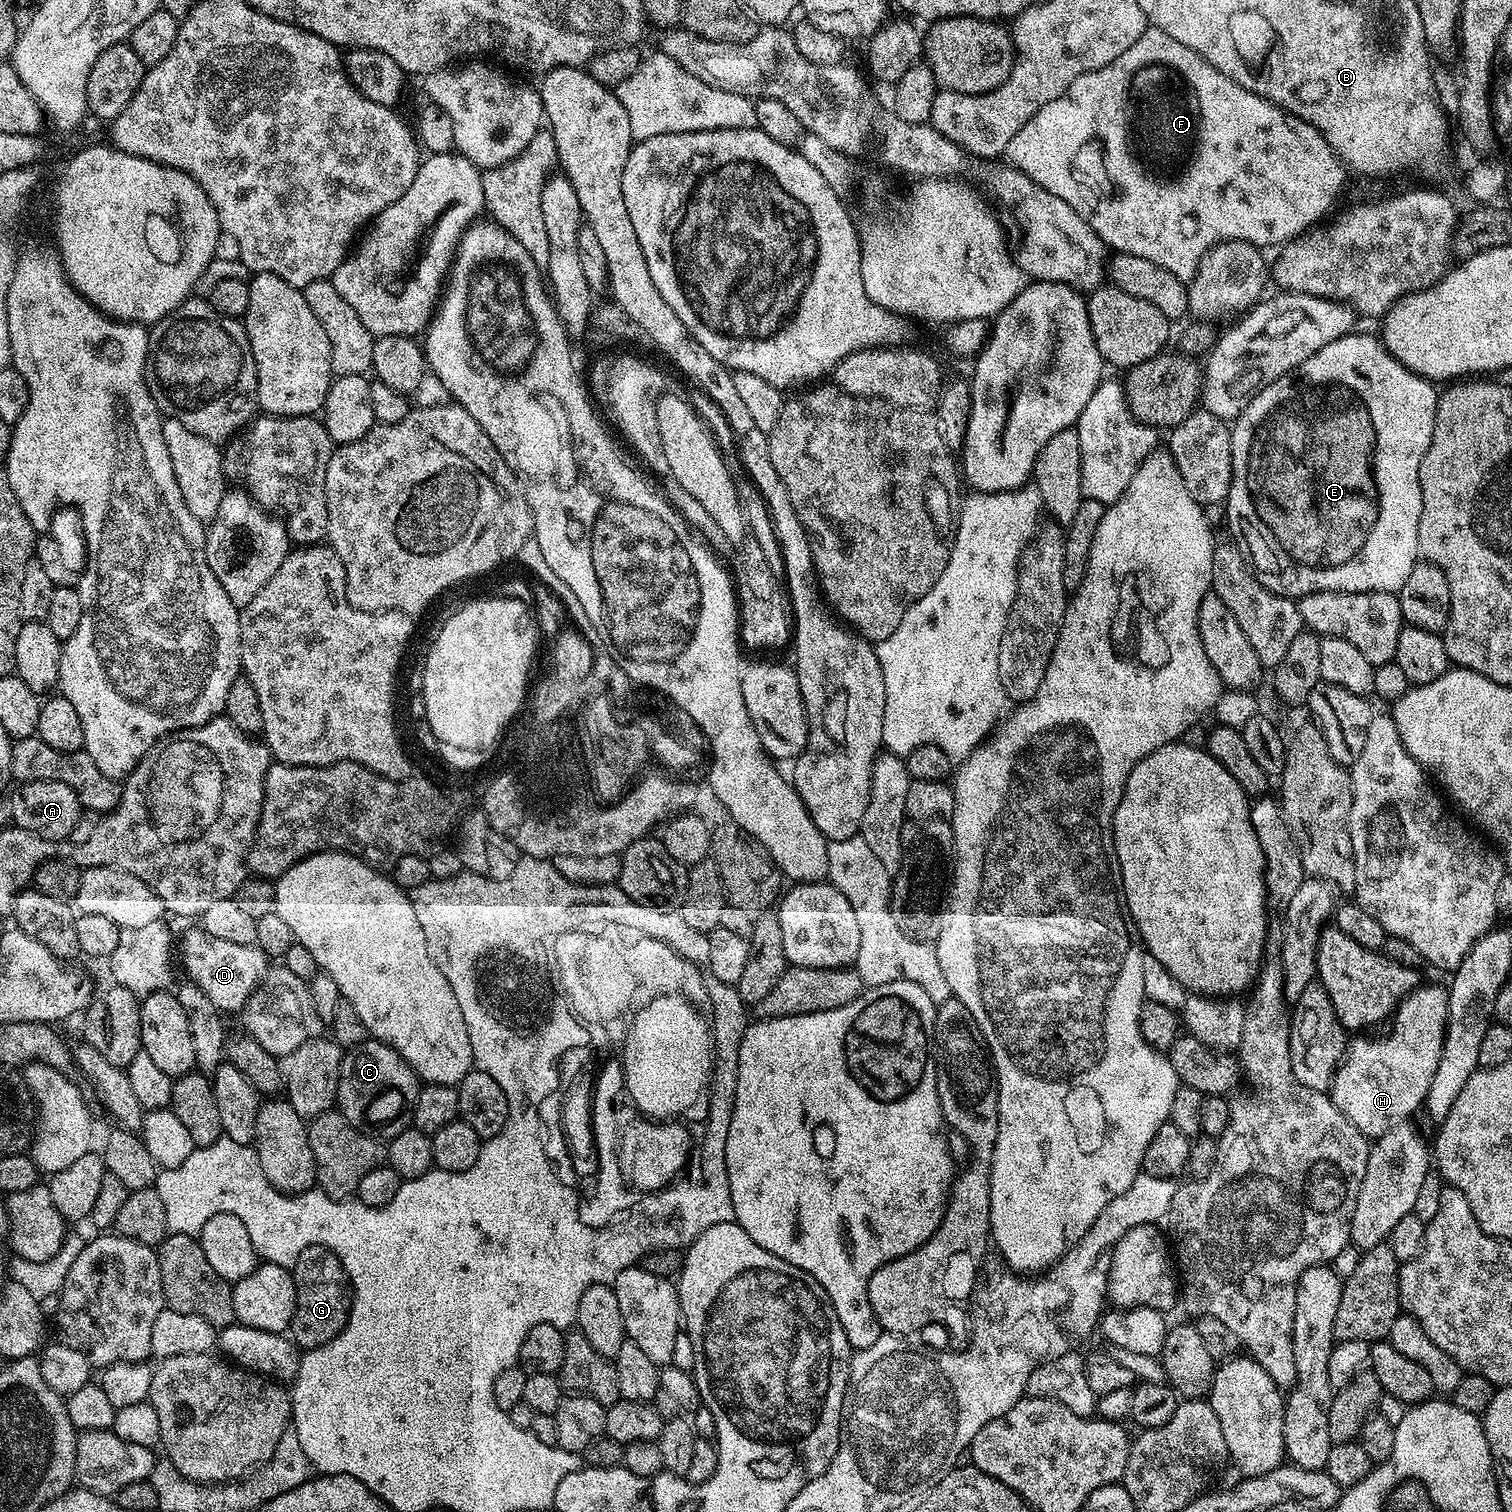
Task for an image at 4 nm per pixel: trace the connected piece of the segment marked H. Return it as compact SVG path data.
M1425 983L1405 996L1396 1007L1385 1036L1376 1036L1373 1040L1356 1040L1347 1045L1344 1059L1332 1075L1330 1095L1336 1109L1348 1119L1359 1132L1369 1138L1387 1136L1403 1122L1407 1116L1421 1111L1428 1097L1430 1082L1434 1078L1434 1070L1438 1070L1438 1062L1444 1049L1444 1032L1448 1028L1448 988Z

